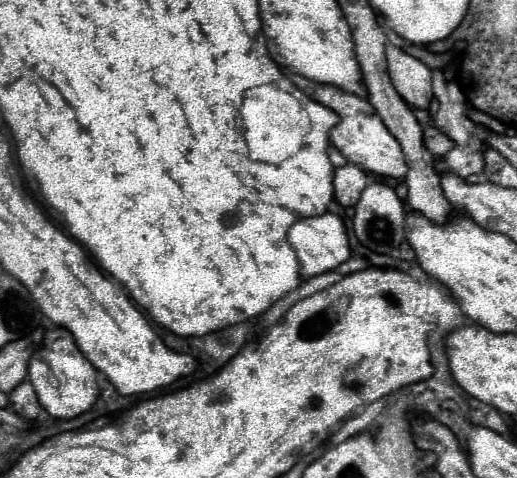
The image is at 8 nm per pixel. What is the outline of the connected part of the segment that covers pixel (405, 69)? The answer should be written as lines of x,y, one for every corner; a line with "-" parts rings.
388,44
388,74
392,78
398,94
414,108
428,110
434,94
432,94
432,70
400,48

